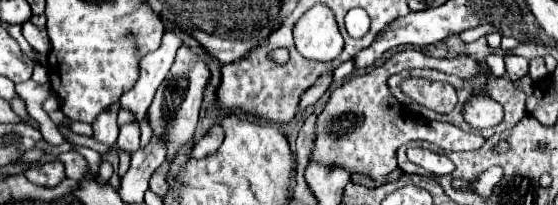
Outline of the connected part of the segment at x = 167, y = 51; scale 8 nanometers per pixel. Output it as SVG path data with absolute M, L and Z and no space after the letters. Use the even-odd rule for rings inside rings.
M165 31L159 49L141 57L137 83L119 99L121 107L137 115L137 123L147 117L147 109L153 101L153 95L157 87L163 83L163 79L167 77L175 59L175 51L179 47L181 47L181 39L173 31Z

